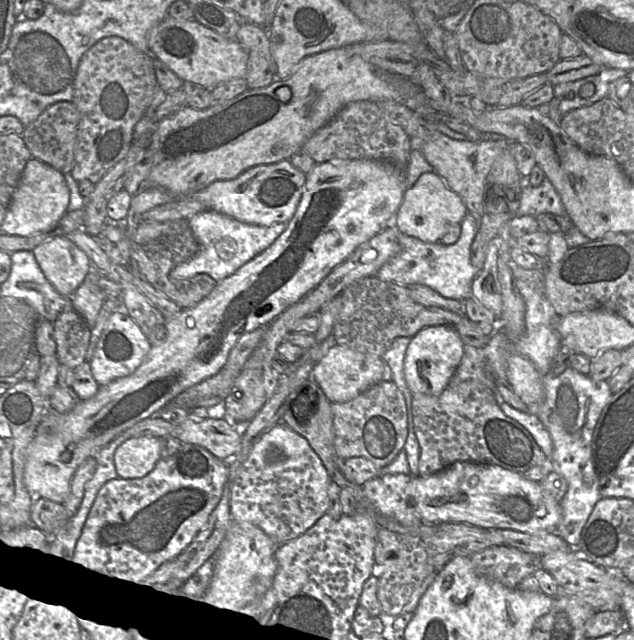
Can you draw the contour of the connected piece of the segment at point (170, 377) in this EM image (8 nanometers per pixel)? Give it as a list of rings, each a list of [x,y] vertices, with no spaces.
[[[340,159],[315,163],[312,169],[306,174],[303,193],[293,217],[287,222],[285,230],[268,248],[241,266],[235,273],[219,282],[215,289],[198,304],[191,308],[182,309],[178,314],[166,319],[165,338],[151,345],[145,359],[132,374],[116,379],[106,385],[99,386],[97,393],[93,397],[87,400],[79,400],[74,408],[67,413],[59,414],[55,411],[49,411],[38,425],[35,435],[27,446],[25,453],[23,481],[29,494],[34,498],[48,499],[53,502],[63,504],[70,492],[71,479],[83,461],[89,457],[95,457],[95,454],[102,447],[109,444],[114,438],[131,428],[136,423],[160,412],[181,392],[215,375],[223,369],[227,363],[230,351],[243,334],[251,332],[259,327],[266,327],[290,305],[298,302],[307,293],[314,289],[322,281],[322,279],[326,277],[326,275],[328,275],[336,266],[345,261],[358,246],[365,243],[391,224],[402,203],[405,191],[405,168],[398,167],[387,162],[371,159]]]

